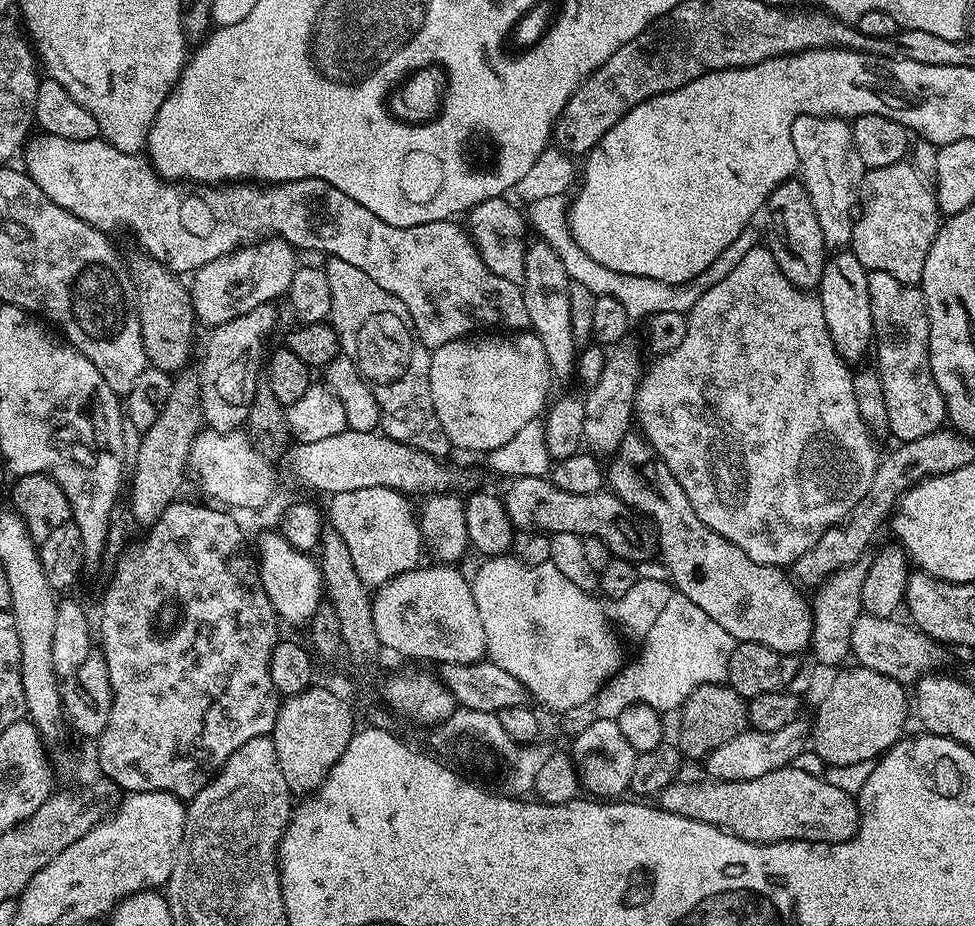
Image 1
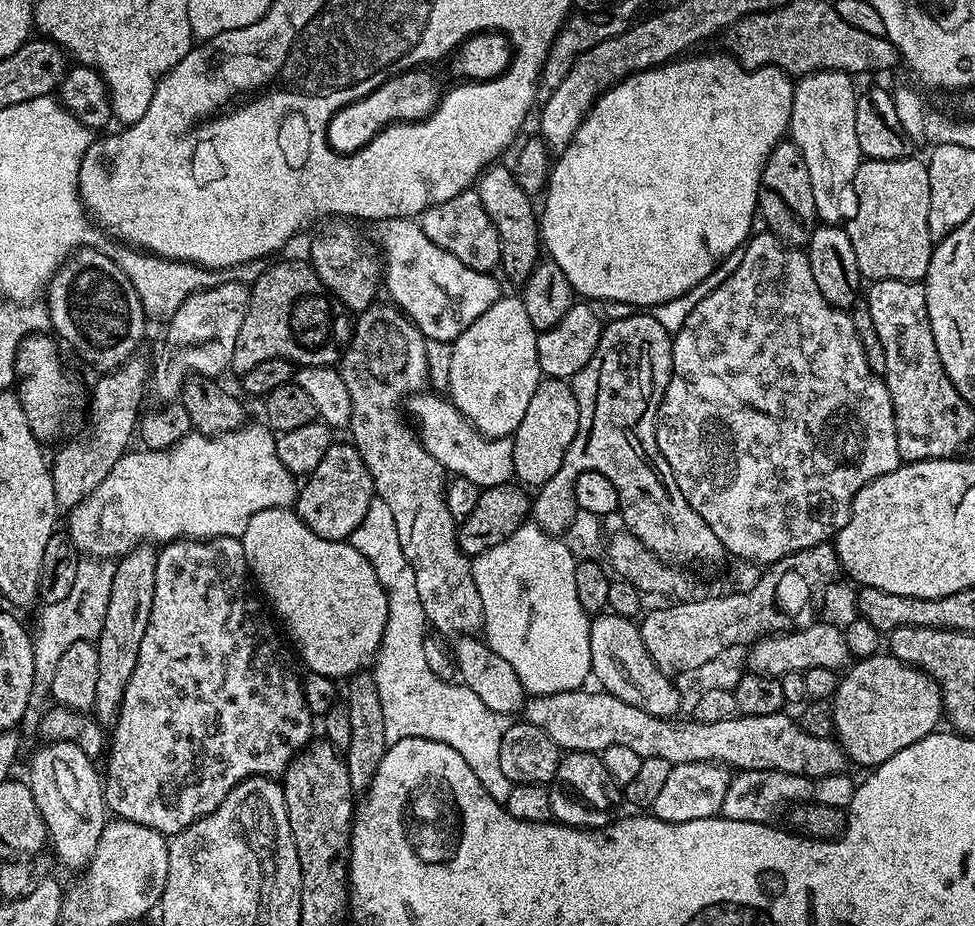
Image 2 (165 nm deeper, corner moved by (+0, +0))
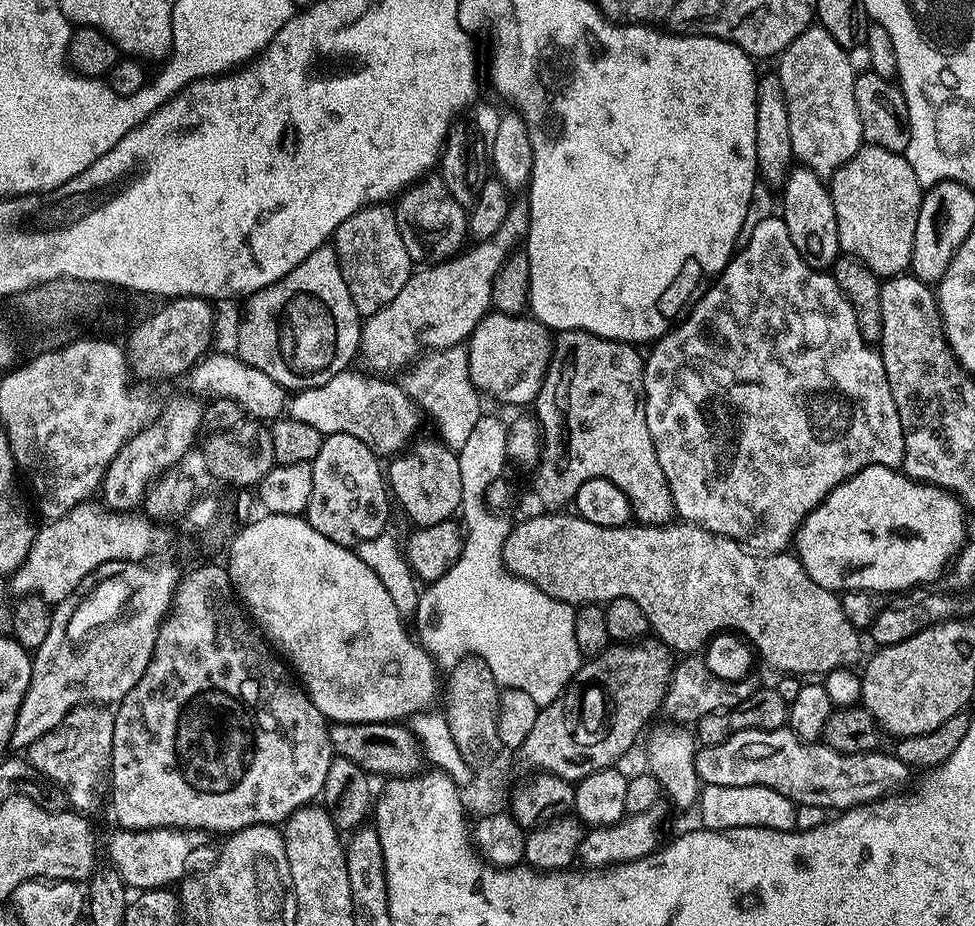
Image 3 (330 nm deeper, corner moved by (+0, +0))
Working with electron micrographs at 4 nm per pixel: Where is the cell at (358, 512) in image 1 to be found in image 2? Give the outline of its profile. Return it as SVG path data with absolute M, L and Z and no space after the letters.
M379 498L372 499L366 514L352 532L350 543L358 550L358 554L362 554L362 558L366 558L388 599L386 626L374 657L374 669L376 668L374 681L382 706L386 744L402 742L402 738L426 738L442 742L458 750L458 754L466 758L466 766L470 766L470 770L478 774L478 782L482 782L490 798L506 802L514 785L510 778L506 778L506 774L502 774L500 757L502 724L496 721L499 720L497 715L484 705L482 698L478 698L474 690L467 688L463 682L451 684L432 669L432 664L428 661L428 648L424 645L424 631L429 631L430 628L428 615L426 610L422 610L422 598L418 598L418 584L414 578L412 563L402 554L402 542L398 542L398 530L394 527L394 514L390 514L390 506L386 506L386 502L382 502Z

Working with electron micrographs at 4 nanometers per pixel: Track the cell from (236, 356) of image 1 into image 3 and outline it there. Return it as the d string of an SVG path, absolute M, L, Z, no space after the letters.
M332 246L314 250L314 254L294 266L290 274L252 293L243 304L244 317L236 328L235 355L242 362L262 370L262 374L270 374L270 378L274 378L286 390L317 388L330 382L330 378L340 372L349 371L351 364L348 363L360 352L362 317L355 309L351 290L346 286Z

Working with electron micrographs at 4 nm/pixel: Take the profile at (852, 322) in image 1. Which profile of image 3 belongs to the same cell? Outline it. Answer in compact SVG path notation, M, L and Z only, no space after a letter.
M796 166L788 174L782 195L782 218L786 222L786 230L790 230L790 242L794 242L794 250L802 254L802 258L811 268L831 269L836 263L836 257L841 255L841 250L838 242L838 222L834 218L834 202L829 185L809 168Z

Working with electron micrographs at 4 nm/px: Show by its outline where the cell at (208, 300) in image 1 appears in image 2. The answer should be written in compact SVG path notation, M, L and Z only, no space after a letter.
M235 278L224 285L190 294L167 321L168 357L154 368L154 384L156 380L156 392L161 396L161 401L172 402L179 397L181 385L178 380L176 384L176 372L191 373L208 368L207 375L216 378L219 372L229 371L250 299L249 285L240 282Z

